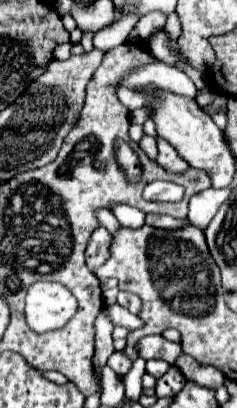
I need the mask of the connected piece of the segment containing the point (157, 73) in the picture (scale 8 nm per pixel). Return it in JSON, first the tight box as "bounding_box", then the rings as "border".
{"bounding_box":[120,62,196,98],"border":[[[154,62],[154,64],[140,66],[136,72],[122,78],[120,85],[127,88],[158,86],[160,90],[174,92],[174,94],[180,94],[180,96],[192,96],[192,98],[196,96],[194,82],[184,72],[180,72],[178,68],[172,68],[164,62]]]}

